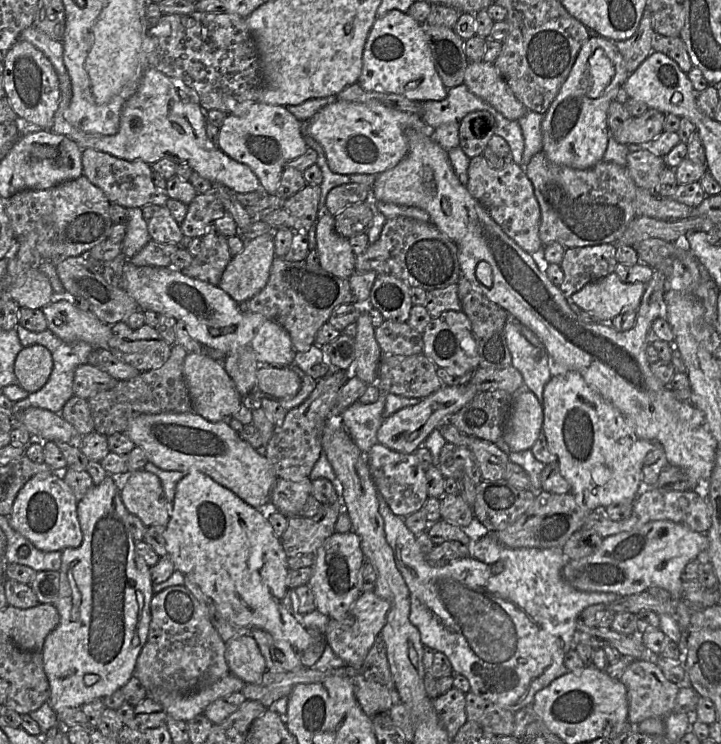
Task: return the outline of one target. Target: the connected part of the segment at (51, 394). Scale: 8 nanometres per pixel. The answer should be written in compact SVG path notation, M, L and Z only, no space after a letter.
M18 324L15 326L15 330L18 333L18 337L23 347L41 345L50 351L53 359L53 369L47 383L40 390L29 393L27 398L14 402L14 405L9 411L10 416L14 418L22 411L31 407L60 413L64 404L73 396L75 370L78 366L88 363L88 357L94 348L86 342L67 343L49 329L42 332L34 332Z

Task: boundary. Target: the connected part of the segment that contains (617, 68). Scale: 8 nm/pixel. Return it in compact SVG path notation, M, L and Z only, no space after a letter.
M591 34L542 120L542 151L551 163L584 170L603 160L610 138L608 108L629 74L614 42Z

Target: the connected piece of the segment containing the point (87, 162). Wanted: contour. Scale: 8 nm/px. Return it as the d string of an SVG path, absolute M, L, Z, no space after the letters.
M84 148L82 166L83 175L103 191L110 203L116 203L130 209L142 208L148 204L162 206L169 199L166 190L155 185L152 178L154 171L151 165L144 161L128 161L97 149Z

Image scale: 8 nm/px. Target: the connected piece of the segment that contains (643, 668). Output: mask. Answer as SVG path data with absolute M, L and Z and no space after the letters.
M634 659L619 680L627 689L628 722L634 726L651 717L665 717L675 708L677 694L682 685L669 681L653 660Z

